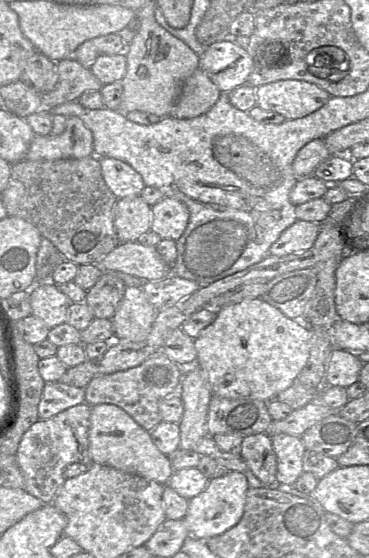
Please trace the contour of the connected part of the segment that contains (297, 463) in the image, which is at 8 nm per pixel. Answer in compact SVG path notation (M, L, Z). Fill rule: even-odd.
M276 434L271 439L277 460L277 483L292 485L303 472L306 448L301 437Z

